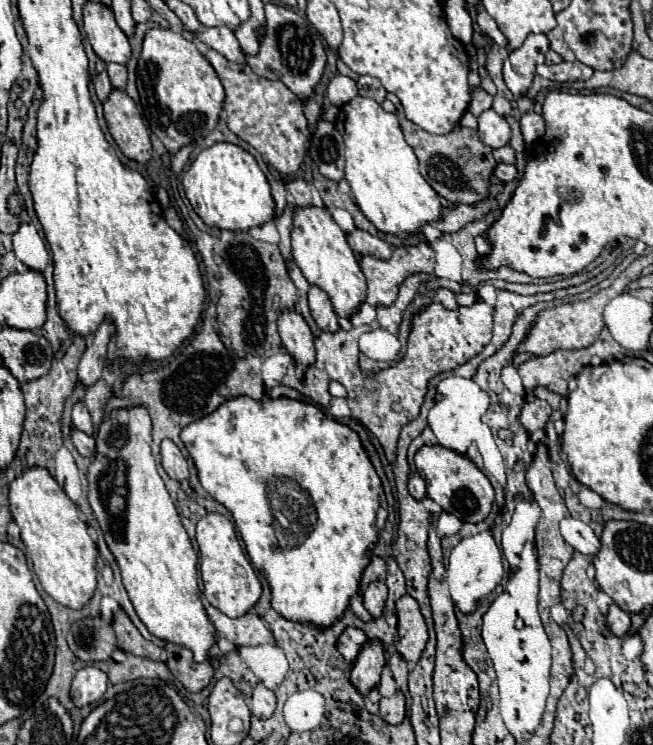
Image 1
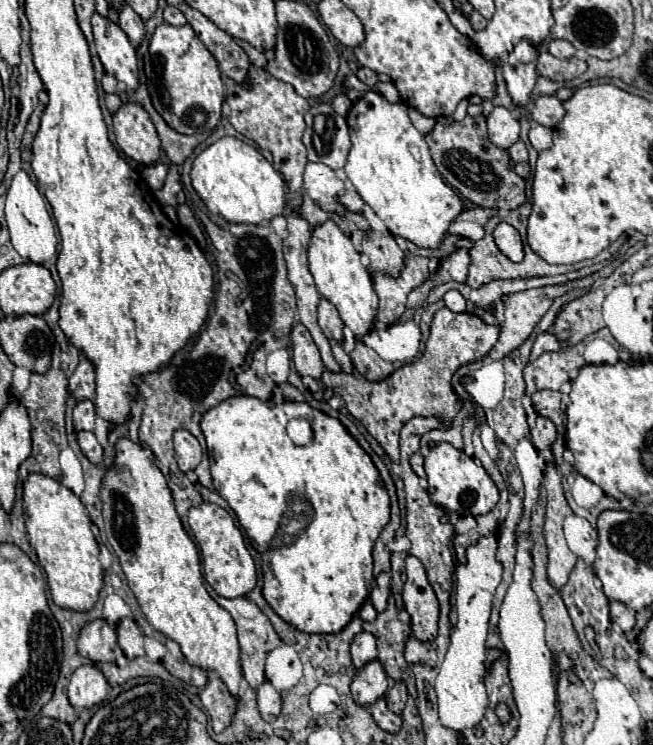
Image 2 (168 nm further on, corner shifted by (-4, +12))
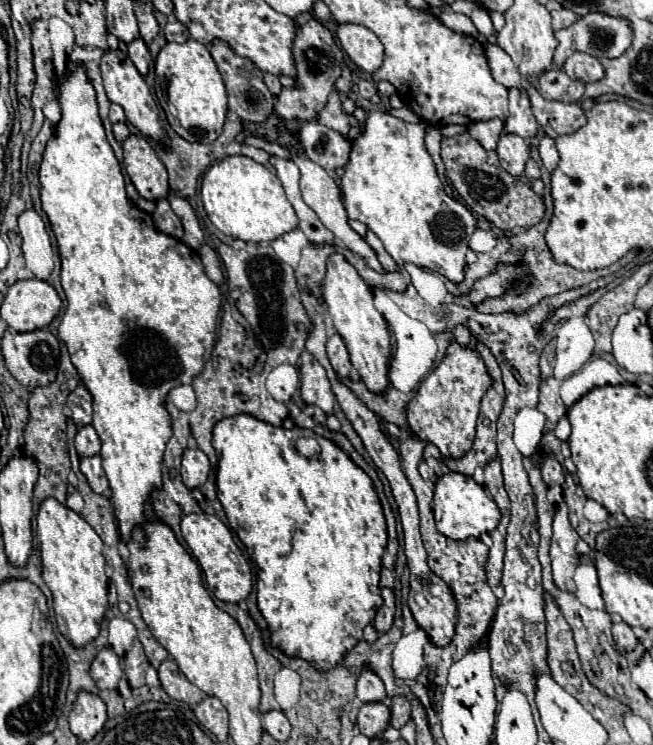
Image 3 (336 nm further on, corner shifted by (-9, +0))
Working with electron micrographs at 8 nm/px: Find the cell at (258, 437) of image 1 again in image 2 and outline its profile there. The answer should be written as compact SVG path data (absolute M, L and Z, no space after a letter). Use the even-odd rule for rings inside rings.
M233 396L225 402L221 402L219 406L211 408L209 412L205 412L203 420L201 420L201 430L205 434L207 440L207 452L209 452L209 462L211 462L211 476L213 476L213 486L215 490L221 494L221 498L225 498L225 502L233 508L239 524L243 526L247 538L257 546L255 550L261 554L263 564L263 598L267 600L267 604L275 610L275 614L279 618L283 618L285 622L289 622L291 626L295 626L297 630L305 632L305 634L335 634L341 632L349 620L357 614L357 610L361 608L361 604L369 598L369 592L373 588L373 544L377 540L377 536L381 534L381 530L385 528L385 524L389 522L389 496L387 490L383 486L383 480L377 472L377 468L373 466L371 458L367 456L367 452L353 440L353 436L343 428L343 424L307 404L299 404L299 402L283 402L283 404L273 404L269 402L261 402L253 396ZM293 418L303 418L313 426L315 438L311 442L311 446L295 446L289 438L287 438L287 422Z

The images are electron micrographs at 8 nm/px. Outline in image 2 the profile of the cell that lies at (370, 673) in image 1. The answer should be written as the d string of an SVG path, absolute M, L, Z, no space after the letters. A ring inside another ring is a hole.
M373 660L357 670L351 682L351 696L359 706L369 706L387 692L387 676L383 666Z

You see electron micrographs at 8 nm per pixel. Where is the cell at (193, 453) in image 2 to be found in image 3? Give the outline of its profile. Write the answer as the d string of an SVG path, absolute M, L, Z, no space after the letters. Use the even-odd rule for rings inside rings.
M186 448L182 456L182 468L180 468L184 484L190 490L194 490L206 482L208 472L210 472L208 456L198 448Z

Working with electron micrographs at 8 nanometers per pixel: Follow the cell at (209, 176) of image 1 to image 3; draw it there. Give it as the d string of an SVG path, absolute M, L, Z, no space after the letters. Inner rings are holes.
M228 156L210 166L202 178L200 196L212 224L220 232L244 242L272 242L298 226L296 212L288 202L278 176L246 156Z

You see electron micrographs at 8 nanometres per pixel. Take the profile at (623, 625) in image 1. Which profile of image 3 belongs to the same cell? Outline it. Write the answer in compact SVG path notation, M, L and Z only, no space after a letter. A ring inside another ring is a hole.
M614 618L614 624L612 624L612 634L614 634L614 640L616 644L622 648L622 650L634 650L636 646L636 636L632 632L632 628L624 622L624 620L618 620Z

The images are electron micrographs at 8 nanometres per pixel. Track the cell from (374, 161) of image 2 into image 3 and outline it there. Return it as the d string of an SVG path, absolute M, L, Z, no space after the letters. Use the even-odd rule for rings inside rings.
M368 110L364 134L352 142L350 162L342 174L346 210L352 220L360 220L382 240L398 264L412 262L452 282L462 282L464 256L468 238L476 230L476 218L460 200L444 192L444 184L424 146L424 132L426 122L410 124L386 112Z

